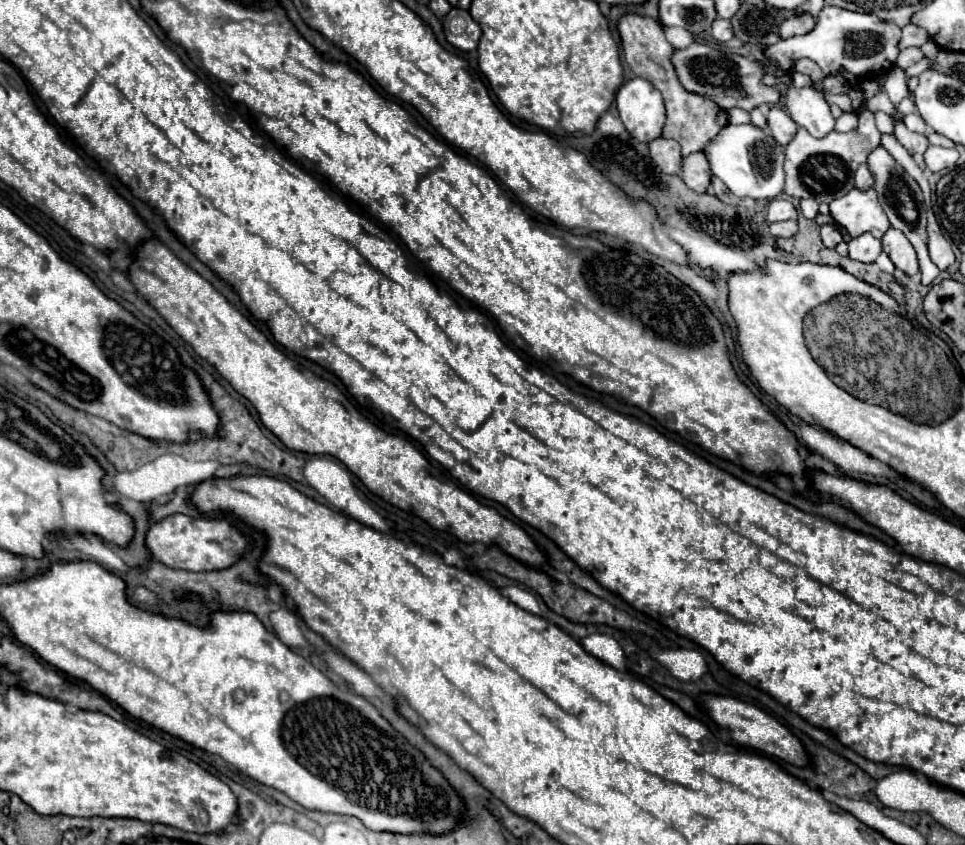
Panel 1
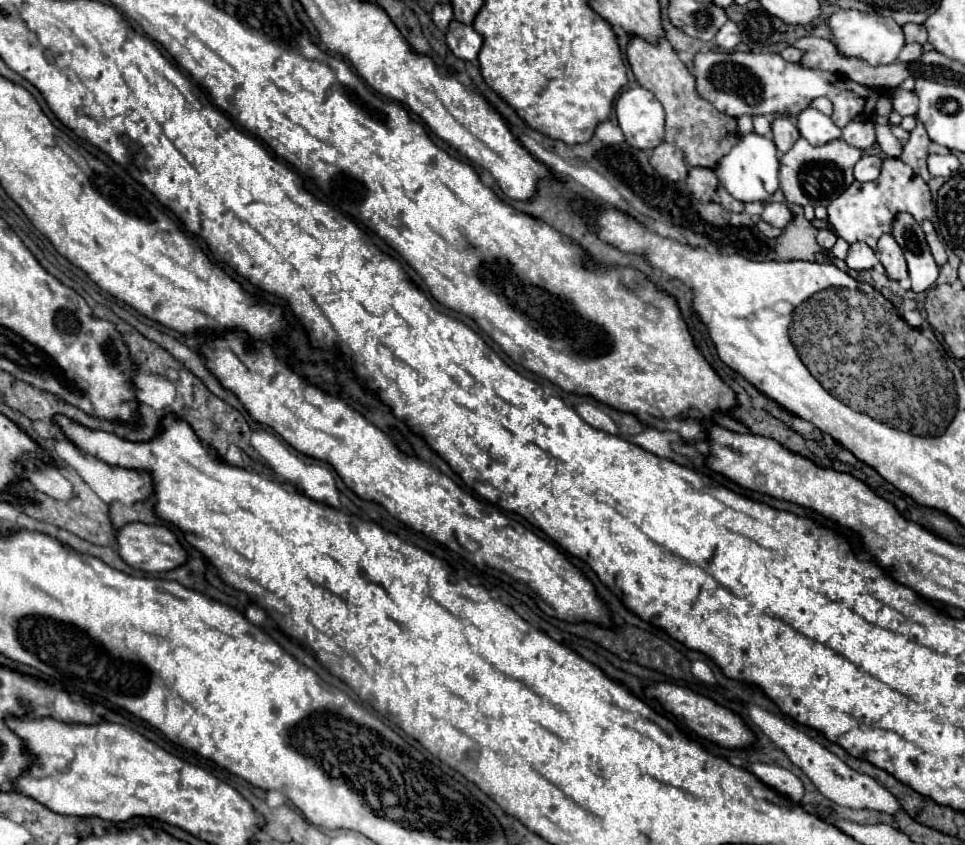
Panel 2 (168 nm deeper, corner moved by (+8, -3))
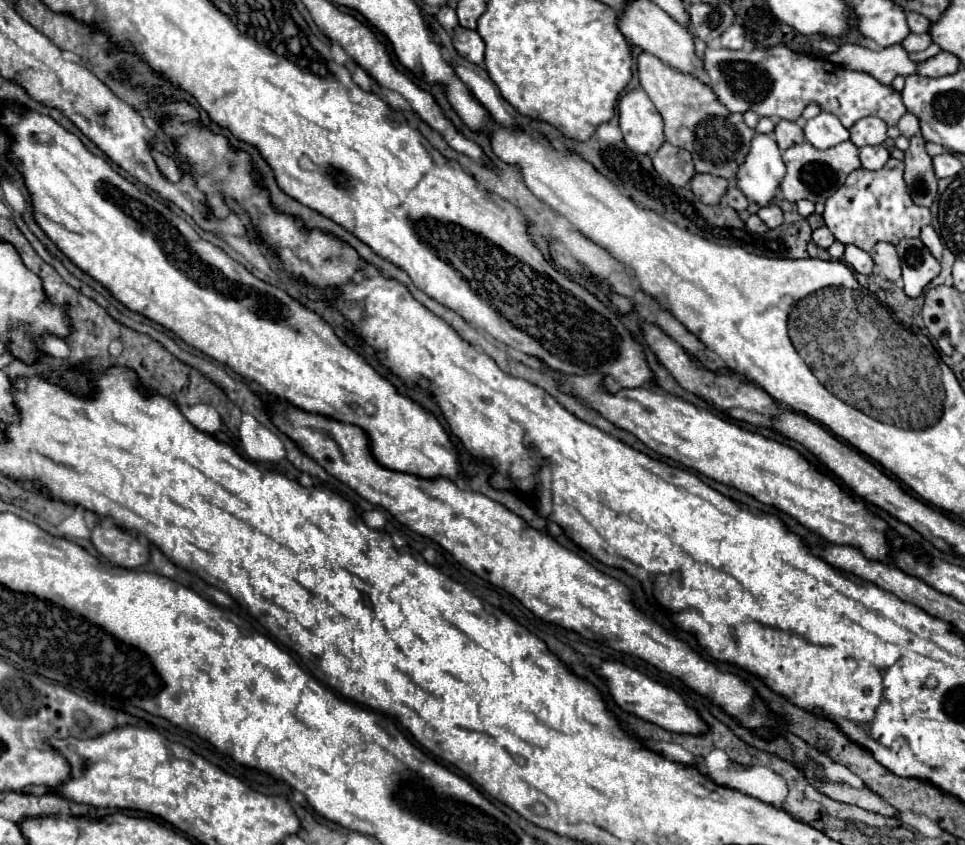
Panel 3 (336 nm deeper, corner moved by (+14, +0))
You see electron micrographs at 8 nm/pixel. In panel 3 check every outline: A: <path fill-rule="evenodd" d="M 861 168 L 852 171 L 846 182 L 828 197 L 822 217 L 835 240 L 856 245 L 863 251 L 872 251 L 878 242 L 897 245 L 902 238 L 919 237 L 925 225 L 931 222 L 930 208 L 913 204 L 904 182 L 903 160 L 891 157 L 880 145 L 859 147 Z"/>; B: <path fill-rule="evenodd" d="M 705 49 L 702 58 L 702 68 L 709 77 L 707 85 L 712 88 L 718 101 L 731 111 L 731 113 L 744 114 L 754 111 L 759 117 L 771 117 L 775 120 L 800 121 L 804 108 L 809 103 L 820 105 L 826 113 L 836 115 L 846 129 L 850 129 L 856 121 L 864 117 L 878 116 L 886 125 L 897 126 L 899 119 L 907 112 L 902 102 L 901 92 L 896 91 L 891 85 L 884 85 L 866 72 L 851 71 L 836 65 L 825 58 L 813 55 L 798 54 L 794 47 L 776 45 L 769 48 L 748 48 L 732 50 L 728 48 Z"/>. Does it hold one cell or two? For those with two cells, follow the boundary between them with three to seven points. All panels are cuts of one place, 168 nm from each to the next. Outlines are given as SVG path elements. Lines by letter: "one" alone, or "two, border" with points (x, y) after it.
A: two, border (890, 155), (885, 163), (875, 170), (861, 168)
B: one

